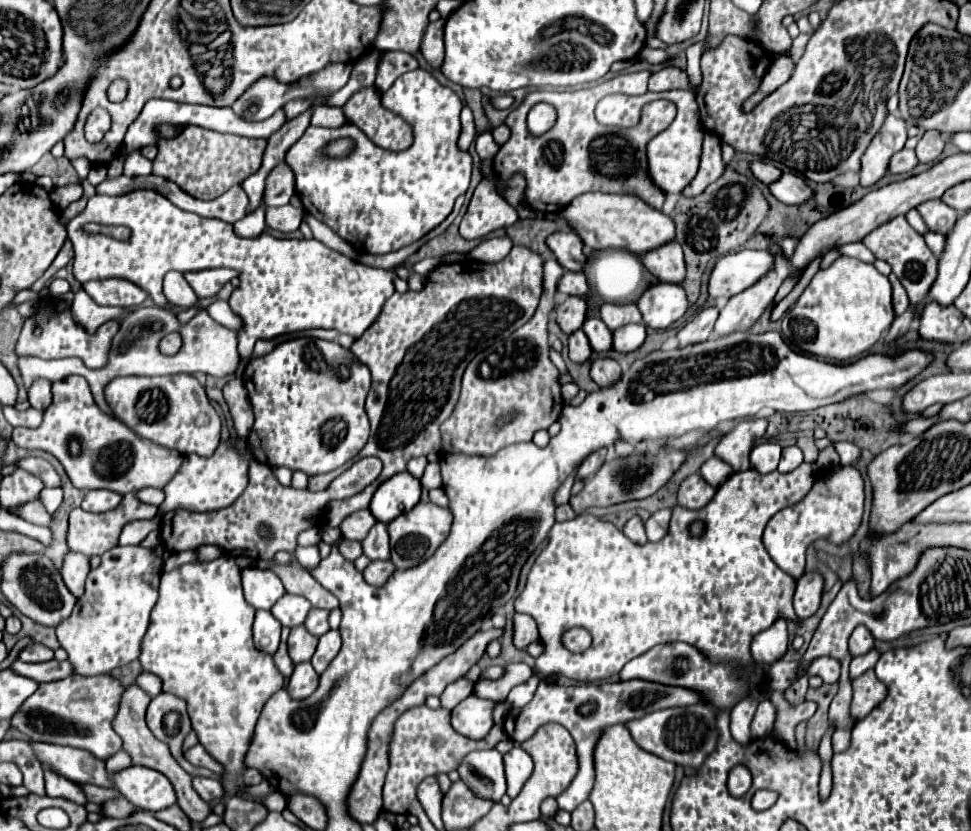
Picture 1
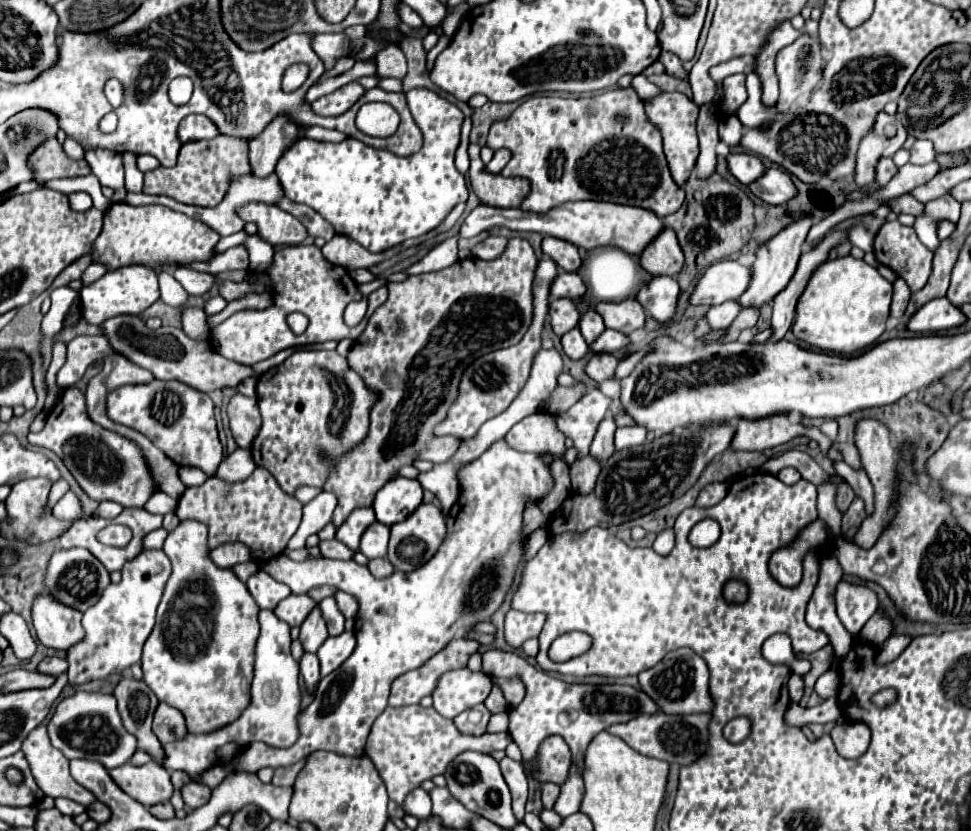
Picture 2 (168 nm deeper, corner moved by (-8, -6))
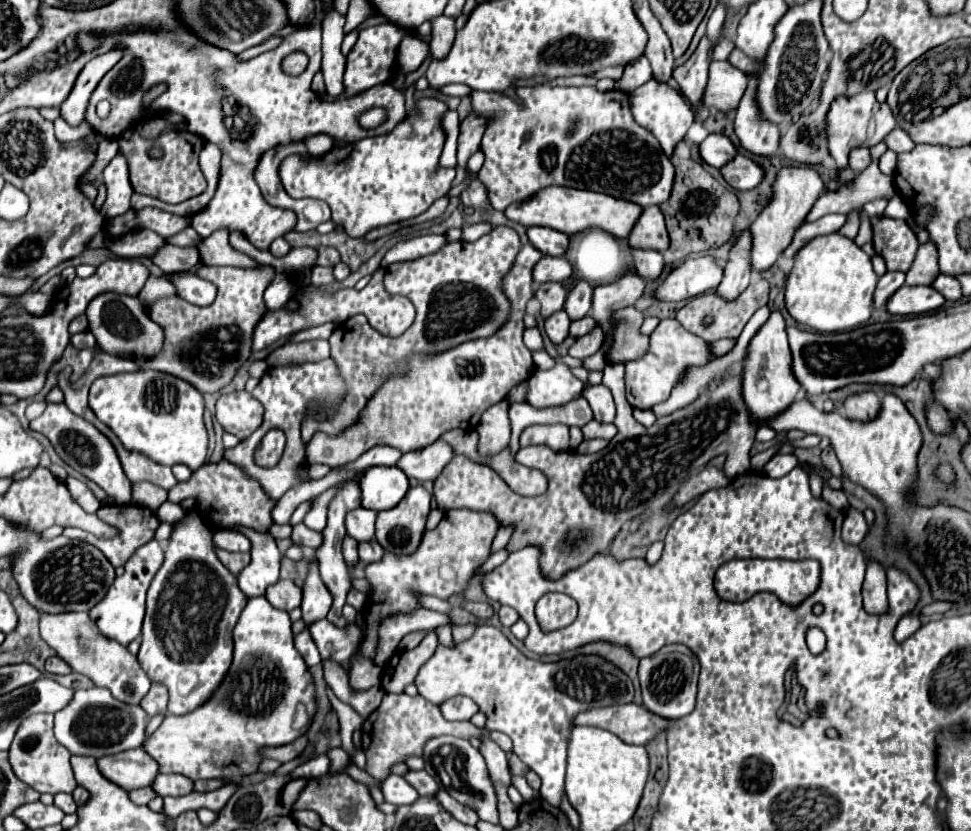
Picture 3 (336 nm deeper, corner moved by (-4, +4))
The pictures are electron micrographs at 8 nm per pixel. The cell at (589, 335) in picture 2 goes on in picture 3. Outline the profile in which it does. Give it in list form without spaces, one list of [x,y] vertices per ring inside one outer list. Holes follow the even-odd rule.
[[[580,280],[566,296],[566,314],[570,316],[570,320],[578,320],[584,318],[590,312],[592,306],[592,286],[584,280]]]

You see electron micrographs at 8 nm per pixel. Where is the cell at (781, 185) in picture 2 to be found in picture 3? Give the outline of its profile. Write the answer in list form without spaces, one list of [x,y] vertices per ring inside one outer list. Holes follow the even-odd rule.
[[[734,156],[726,166],[720,168],[720,174],[734,190],[750,190],[758,186],[764,178],[764,172],[748,156]]]

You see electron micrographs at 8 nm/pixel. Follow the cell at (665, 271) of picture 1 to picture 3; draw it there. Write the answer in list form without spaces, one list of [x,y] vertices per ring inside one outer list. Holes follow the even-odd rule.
[[[658,206],[642,208],[642,214],[628,236],[628,242],[632,248],[642,248],[642,250],[664,252],[668,248],[670,240],[664,226],[664,216]]]

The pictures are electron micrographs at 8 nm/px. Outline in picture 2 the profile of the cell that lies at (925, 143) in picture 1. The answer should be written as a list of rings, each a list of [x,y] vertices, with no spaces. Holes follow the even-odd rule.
[[[916,140],[910,152],[912,152],[910,156],[912,164],[928,164],[938,158],[938,152],[934,152],[934,144],[930,144],[930,140]]]

